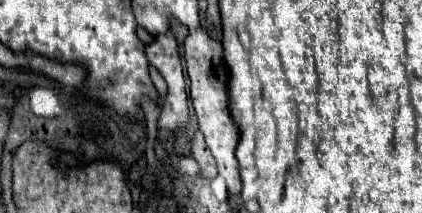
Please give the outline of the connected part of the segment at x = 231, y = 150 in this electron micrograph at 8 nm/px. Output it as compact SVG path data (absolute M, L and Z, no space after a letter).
M199 24L189 28L189 36L185 40L185 66L187 66L189 80L191 80L191 100L193 100L197 120L199 120L199 130L205 136L205 142L211 150L211 154L215 156L219 174L227 180L229 194L235 196L241 192L239 164L235 158L239 132L237 132L237 126L231 120L229 108L227 108L227 68L223 62L221 42L211 40Z

